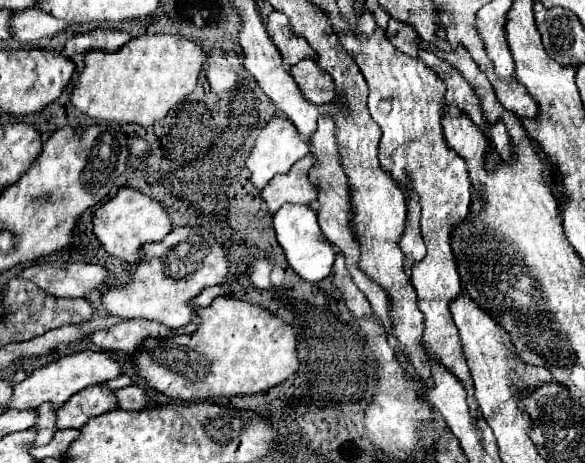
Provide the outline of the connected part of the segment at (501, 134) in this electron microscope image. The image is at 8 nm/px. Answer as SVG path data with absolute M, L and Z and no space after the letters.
M504 124L488 126L488 132L490 132L490 136L492 136L492 142L494 142L498 154L500 154L506 162L510 162L510 158L512 158L512 154L510 154L510 136L508 136Z

